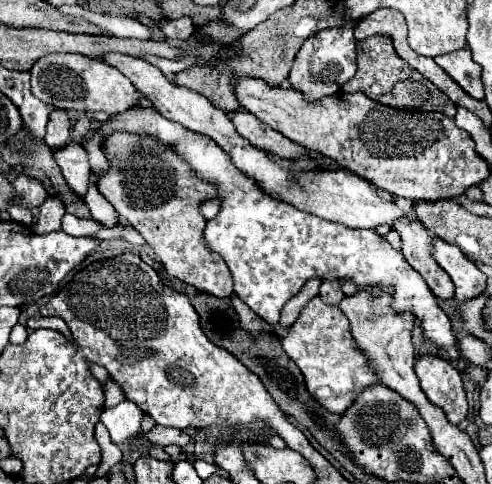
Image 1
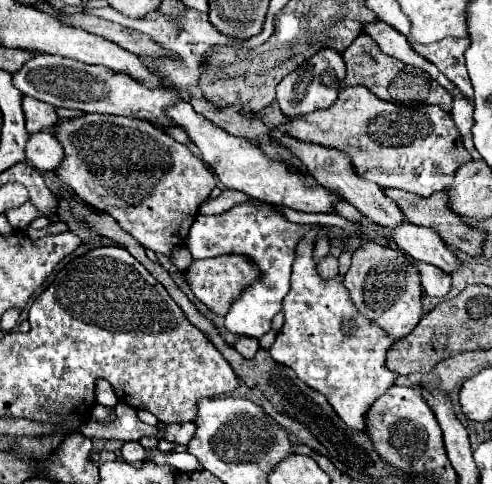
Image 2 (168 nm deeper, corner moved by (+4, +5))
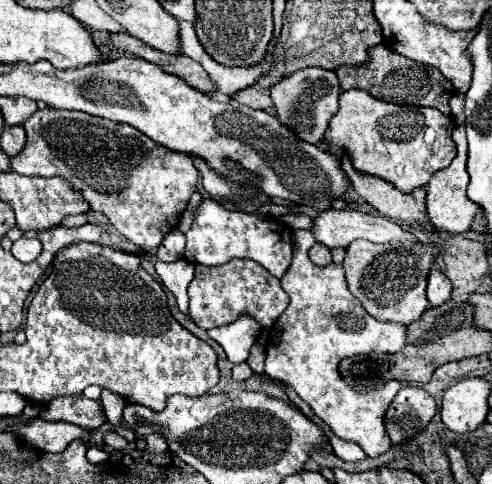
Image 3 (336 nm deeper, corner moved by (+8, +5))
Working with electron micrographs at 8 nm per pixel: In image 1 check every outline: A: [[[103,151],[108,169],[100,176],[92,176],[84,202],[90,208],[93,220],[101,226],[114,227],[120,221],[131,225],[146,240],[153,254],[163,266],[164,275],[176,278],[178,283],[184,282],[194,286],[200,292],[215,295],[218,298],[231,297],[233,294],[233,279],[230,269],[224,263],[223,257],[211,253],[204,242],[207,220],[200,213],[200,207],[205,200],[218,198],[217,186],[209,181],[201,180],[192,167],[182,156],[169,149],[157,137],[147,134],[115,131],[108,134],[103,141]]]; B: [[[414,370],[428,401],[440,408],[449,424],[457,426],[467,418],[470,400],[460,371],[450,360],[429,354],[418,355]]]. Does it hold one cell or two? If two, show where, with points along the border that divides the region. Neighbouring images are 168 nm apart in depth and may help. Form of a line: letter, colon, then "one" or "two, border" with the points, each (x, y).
A: two, border (92, 180), (97, 190), (115, 211), (120, 220)
B: one

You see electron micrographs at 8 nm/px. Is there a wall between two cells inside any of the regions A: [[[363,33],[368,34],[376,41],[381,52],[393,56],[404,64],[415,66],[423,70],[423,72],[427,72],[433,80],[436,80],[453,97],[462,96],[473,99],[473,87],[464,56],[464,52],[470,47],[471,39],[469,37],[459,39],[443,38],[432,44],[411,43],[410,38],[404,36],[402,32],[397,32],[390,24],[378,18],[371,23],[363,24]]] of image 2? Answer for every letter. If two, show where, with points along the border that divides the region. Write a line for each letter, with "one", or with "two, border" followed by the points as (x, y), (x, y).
A: two, border (410, 42), (409, 45), (431, 61), (464, 96)

